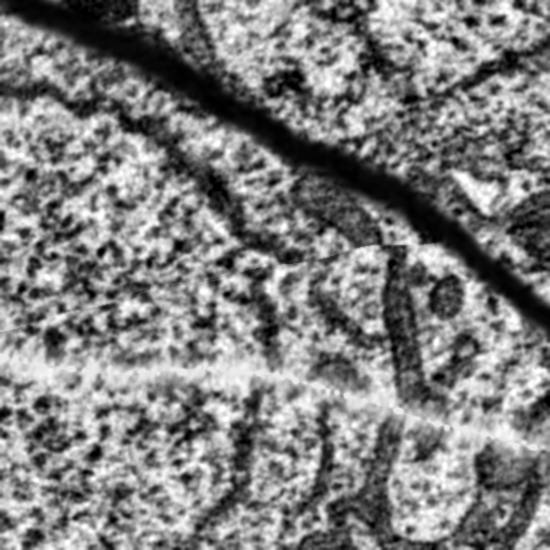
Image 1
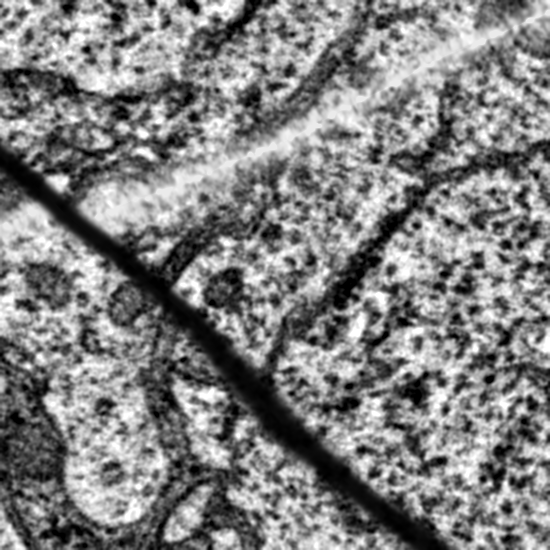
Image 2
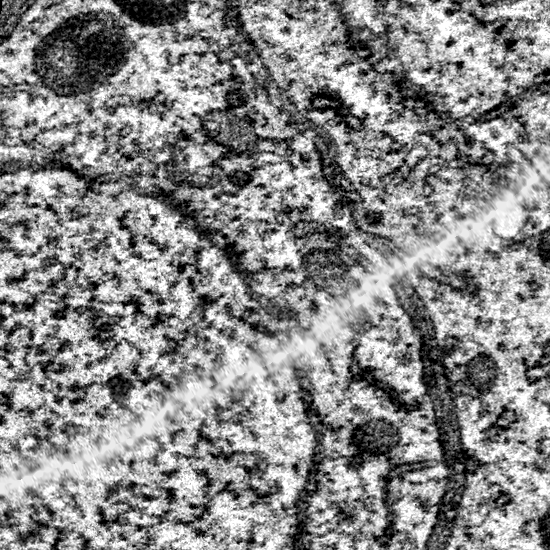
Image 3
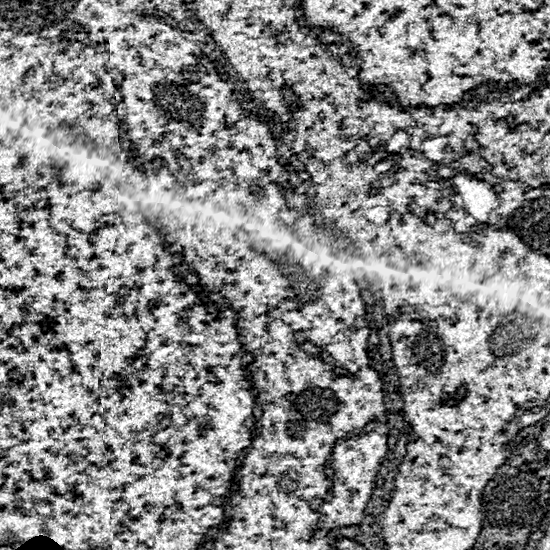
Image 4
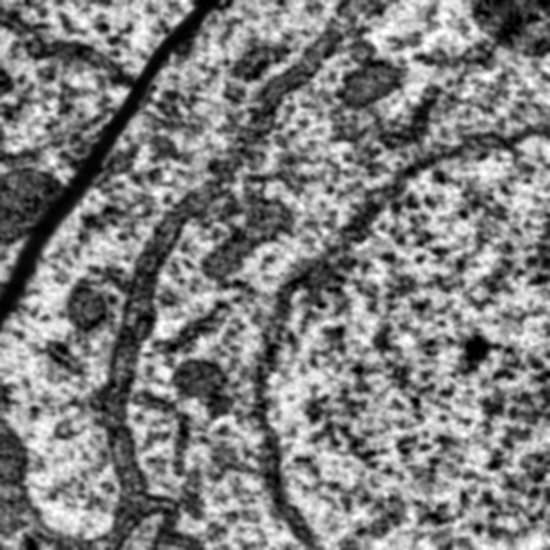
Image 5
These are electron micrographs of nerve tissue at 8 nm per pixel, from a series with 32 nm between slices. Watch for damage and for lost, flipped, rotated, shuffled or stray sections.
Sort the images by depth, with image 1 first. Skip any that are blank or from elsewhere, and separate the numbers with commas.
1, 3, 5, 4, 2

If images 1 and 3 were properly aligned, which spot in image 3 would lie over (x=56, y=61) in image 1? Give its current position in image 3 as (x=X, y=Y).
(x=62, y=138)

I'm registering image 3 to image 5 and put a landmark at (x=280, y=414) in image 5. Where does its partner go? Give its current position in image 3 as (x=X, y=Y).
(x=292, y=470)

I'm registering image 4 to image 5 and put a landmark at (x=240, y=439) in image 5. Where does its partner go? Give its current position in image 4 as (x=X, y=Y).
(x=273, y=462)

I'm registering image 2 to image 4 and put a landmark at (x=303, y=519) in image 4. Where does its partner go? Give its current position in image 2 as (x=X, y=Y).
(x=251, y=466)

